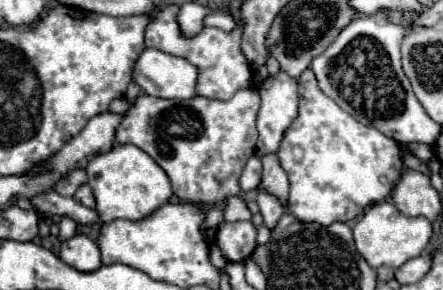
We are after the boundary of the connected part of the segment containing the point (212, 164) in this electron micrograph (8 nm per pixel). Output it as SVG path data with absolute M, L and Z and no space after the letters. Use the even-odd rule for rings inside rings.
M256 89L238 91L230 101L216 101L208 97L192 97L192 99L160 99L150 95L140 95L124 115L122 123L114 133L116 145L136 145L146 151L170 177L174 195L182 201L196 205L216 205L226 201L230 195L238 195L240 175L246 161L254 155L258 131L256 131L256 113L260 107L260 95Z

